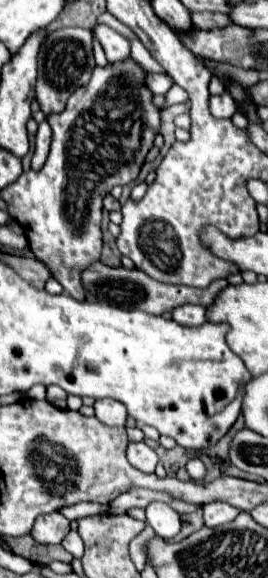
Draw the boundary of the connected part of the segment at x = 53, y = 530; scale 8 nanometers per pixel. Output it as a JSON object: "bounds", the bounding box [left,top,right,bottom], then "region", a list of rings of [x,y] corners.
{"bounds":[30,512,70,544],"region":[[[52,512],[52,514],[40,516],[34,522],[34,528],[30,534],[40,544],[60,544],[68,532],[70,532],[70,522],[60,512]]]}

